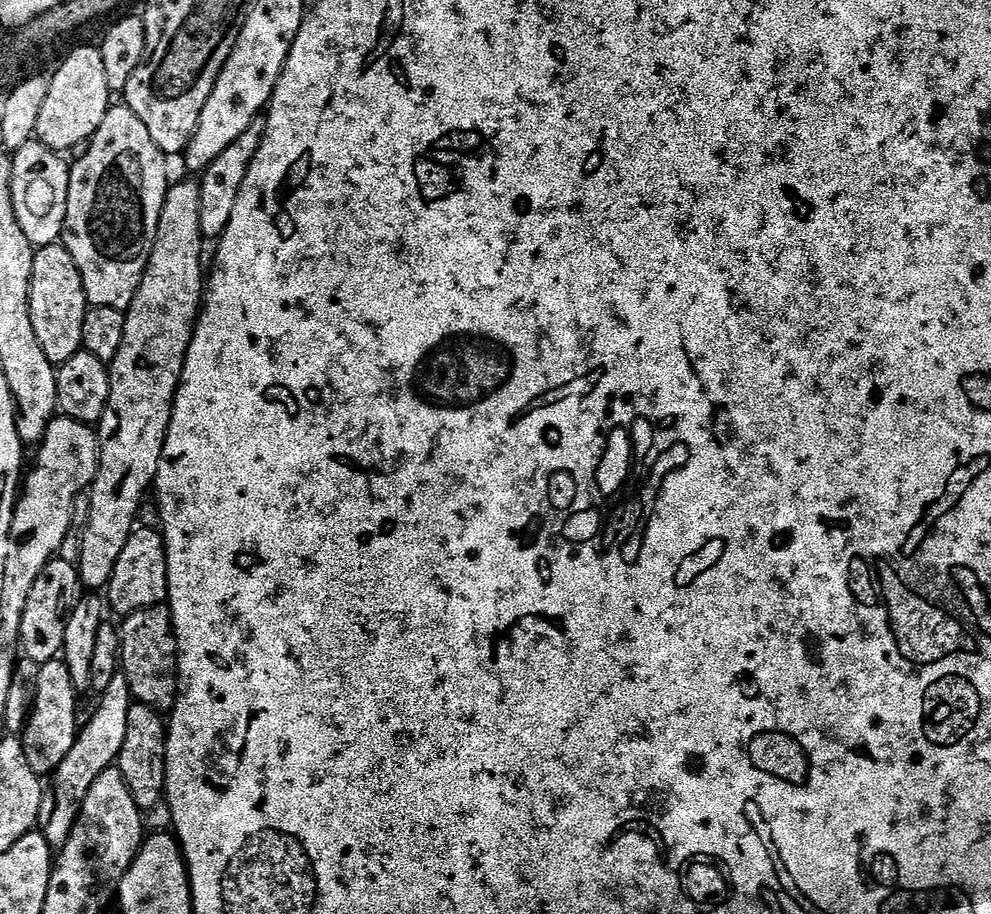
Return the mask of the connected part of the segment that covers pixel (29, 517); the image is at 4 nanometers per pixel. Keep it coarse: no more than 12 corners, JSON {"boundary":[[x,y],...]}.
{"boundary":[[51,421],[17,499],[14,554],[36,570],[71,535],[74,490],[96,481],[97,431]]}

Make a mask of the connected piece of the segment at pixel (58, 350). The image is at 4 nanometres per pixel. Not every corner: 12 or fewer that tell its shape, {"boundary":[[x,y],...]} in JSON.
{"boundary":[[60,242],[35,253],[30,305],[49,362],[84,348],[90,311]]}

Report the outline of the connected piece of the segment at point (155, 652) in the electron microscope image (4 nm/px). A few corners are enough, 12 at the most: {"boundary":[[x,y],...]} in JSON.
{"boundary":[[168,606],[131,613],[123,675],[161,714],[182,691]]}

